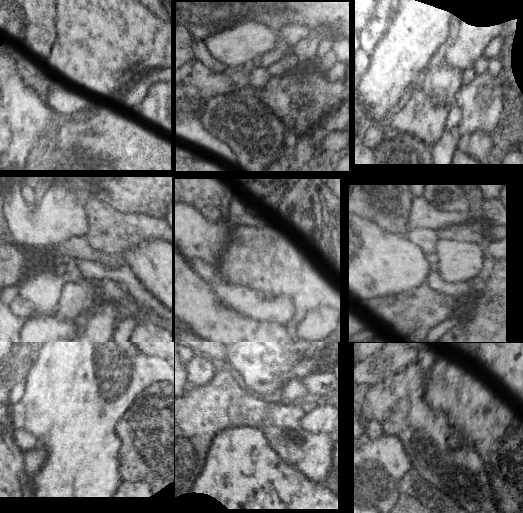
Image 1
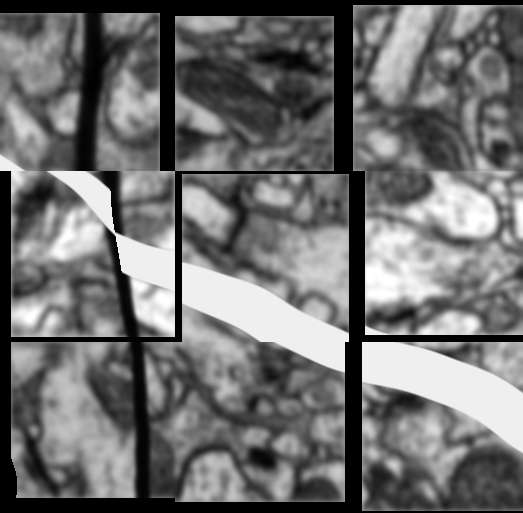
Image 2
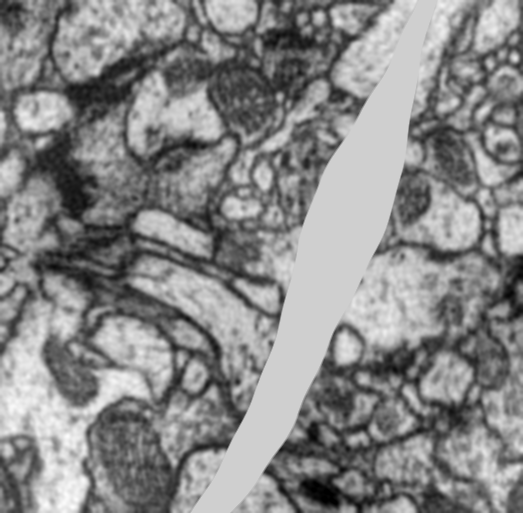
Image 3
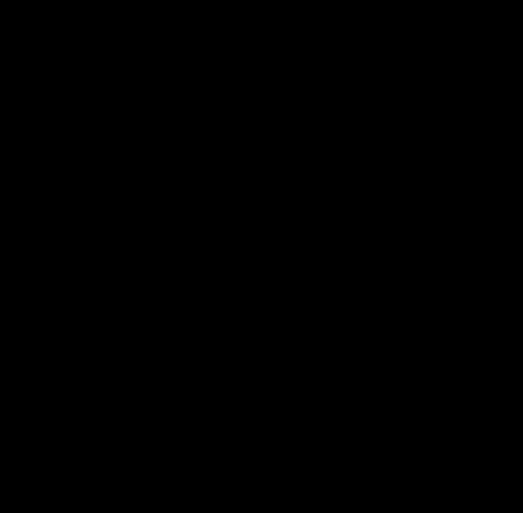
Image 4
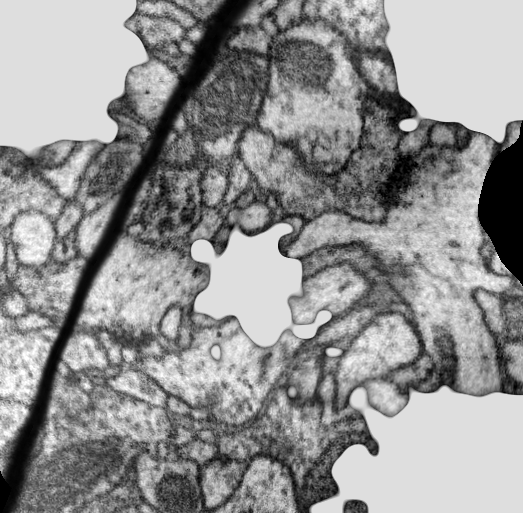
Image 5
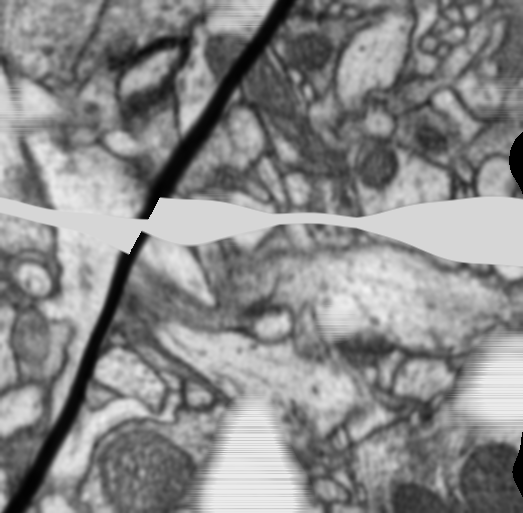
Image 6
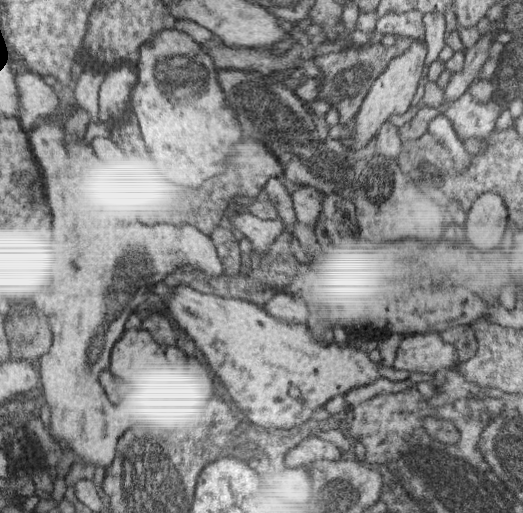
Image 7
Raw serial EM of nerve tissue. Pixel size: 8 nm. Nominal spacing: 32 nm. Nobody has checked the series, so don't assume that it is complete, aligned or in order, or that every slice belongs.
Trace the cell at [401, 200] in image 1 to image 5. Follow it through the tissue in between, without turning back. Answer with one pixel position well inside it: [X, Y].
[120, 161]

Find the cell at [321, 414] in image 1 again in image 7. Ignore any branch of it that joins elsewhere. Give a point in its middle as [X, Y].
[310, 450]

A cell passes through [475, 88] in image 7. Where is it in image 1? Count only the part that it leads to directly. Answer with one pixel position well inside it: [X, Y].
[477, 146]

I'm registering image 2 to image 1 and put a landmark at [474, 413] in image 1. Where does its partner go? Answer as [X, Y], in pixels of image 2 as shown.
[424, 458]

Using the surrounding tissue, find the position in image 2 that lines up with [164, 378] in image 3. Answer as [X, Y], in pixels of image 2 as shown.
[155, 390]

